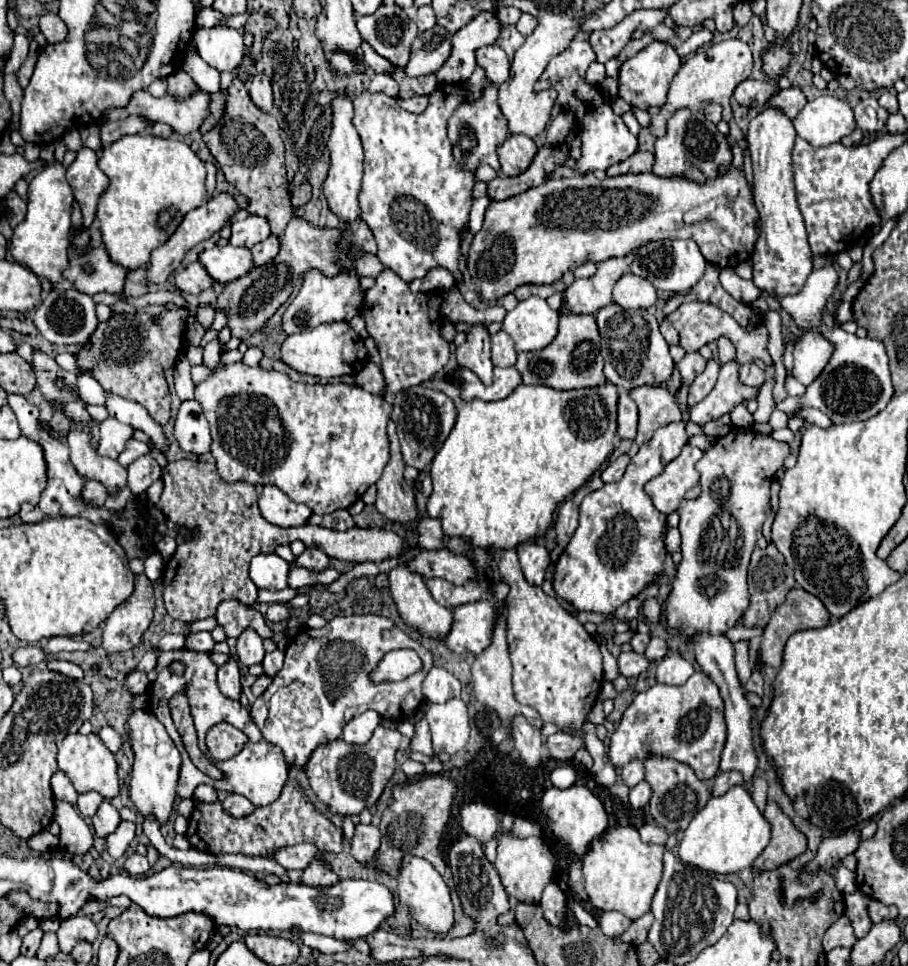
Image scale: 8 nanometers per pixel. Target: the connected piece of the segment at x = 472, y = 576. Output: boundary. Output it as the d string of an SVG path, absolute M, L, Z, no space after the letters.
M447 549L441 551L421 551L413 561L407 563L413 571L423 575L425 579L441 577L453 585L465 585L469 581L479 579L475 567L465 555L455 555Z

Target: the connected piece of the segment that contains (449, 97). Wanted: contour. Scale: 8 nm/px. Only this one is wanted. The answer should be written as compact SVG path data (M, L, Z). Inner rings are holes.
M441 85L437 93L429 97L429 107L415 115L399 107L399 103L385 93L369 93L363 91L355 97L355 115L353 125L363 141L365 151L365 175L359 193L361 219L369 225L377 241L377 257L385 269L391 269L403 281L421 279L433 267L443 267L457 281L461 281L459 271L459 255L461 255L461 231L467 229L469 209L473 203L473 185L475 173L469 169L461 169L453 157L451 143L447 137L447 121L455 107L461 103L463 85Z

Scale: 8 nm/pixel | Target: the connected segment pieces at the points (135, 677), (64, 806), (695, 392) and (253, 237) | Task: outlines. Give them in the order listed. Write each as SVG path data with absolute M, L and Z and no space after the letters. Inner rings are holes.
M133 671L133 673L127 677L125 685L127 685L127 689L129 689L131 693L141 695L141 693L145 693L145 691L149 689L151 681L149 681L149 677L147 677L145 671Z
M55 801L53 821L61 827L61 835L59 835L61 849L73 855L83 855L93 847L93 835L73 805L65 801Z
M711 359L711 361L707 363L707 369L705 369L701 375L695 377L695 381L693 381L691 387L689 387L688 409L682 413L683 421L689 421L690 408L693 407L693 405L697 405L699 401L703 401L703 399L711 393L711 389L715 387L715 381L717 381L717 371L719 371L719 367L721 367L721 365Z
M249 215L243 221L231 223L231 243L235 247L253 247L255 243L261 243L271 237L271 229L267 219L261 219L257 215Z

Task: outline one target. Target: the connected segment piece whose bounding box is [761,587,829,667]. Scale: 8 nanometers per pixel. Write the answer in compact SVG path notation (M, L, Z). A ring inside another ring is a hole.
M793 587L793 589L787 593L785 603L775 609L775 613L771 615L771 619L769 619L769 623L767 623L765 631L763 631L763 637L761 637L761 661L763 661L763 665L781 667L785 643L787 643L787 639L789 639L795 631L825 627L827 623L829 623L829 611L825 609L825 605L823 605L815 595L807 593L803 587Z

